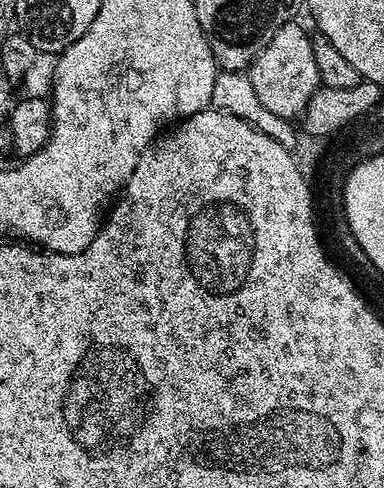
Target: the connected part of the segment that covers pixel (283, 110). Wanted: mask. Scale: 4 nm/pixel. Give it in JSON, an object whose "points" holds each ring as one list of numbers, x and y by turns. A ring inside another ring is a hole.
{"points":[[287,22,280,25,273,32,269,42,259,52,252,67,249,69,250,81,256,90,256,94,262,99,262,104,268,106,268,110,272,110,272,114,276,114,282,120,293,121,295,119,294,116,301,117,306,111,306,105,310,103,311,98,320,87,316,62,312,58,310,37,311,33,309,31,305,32,298,24]]}

